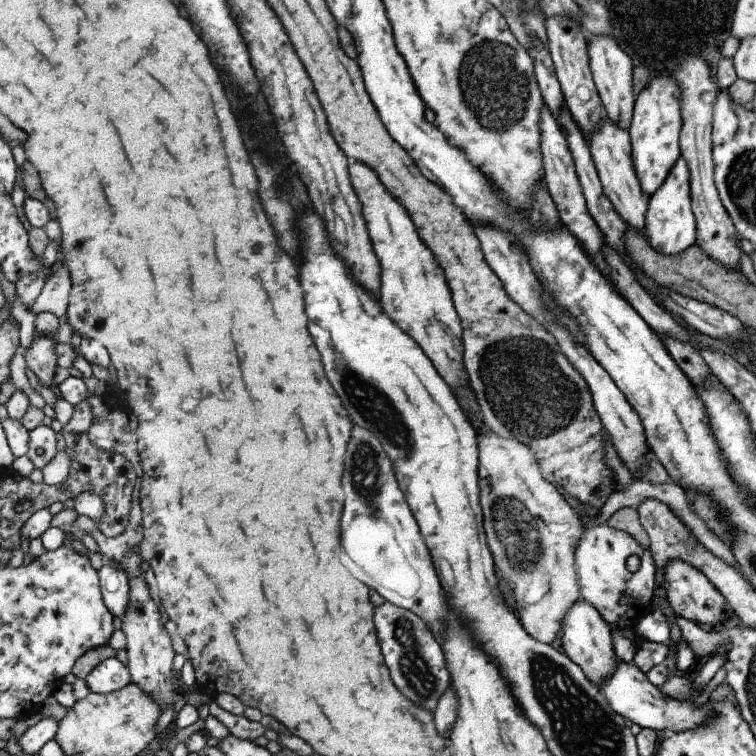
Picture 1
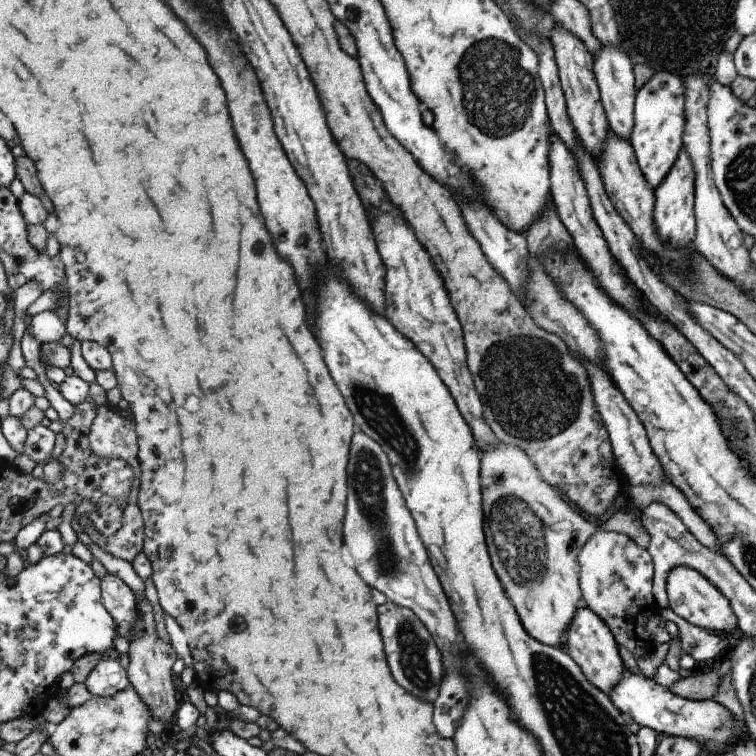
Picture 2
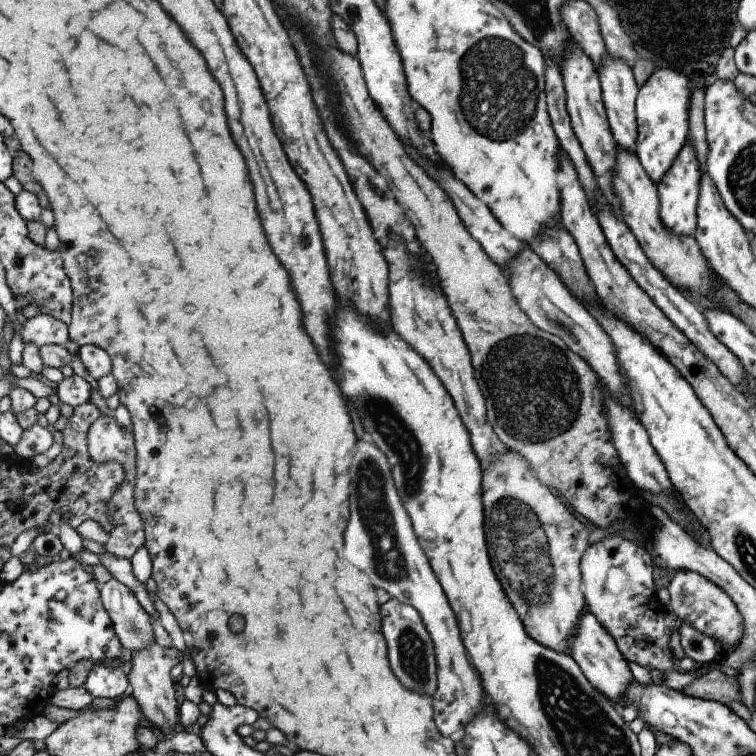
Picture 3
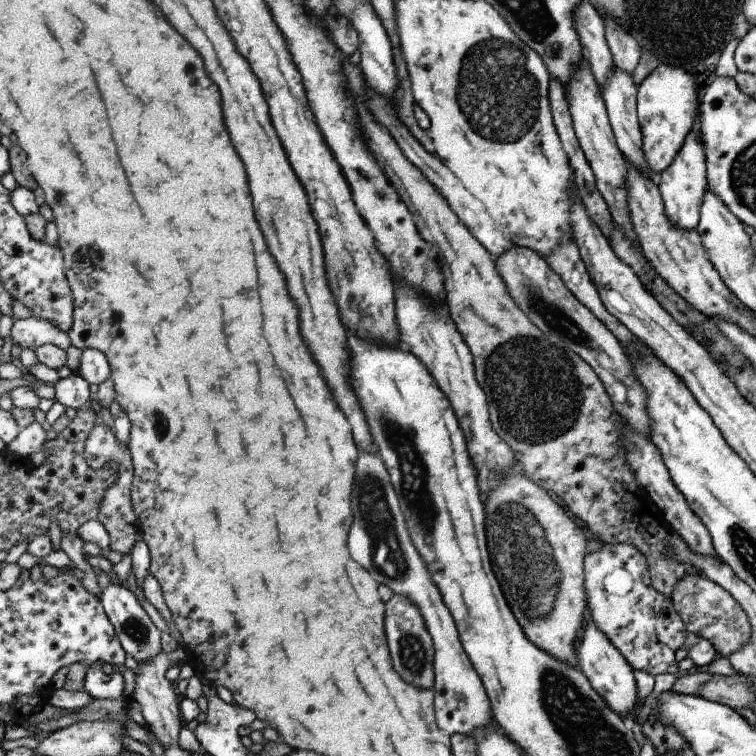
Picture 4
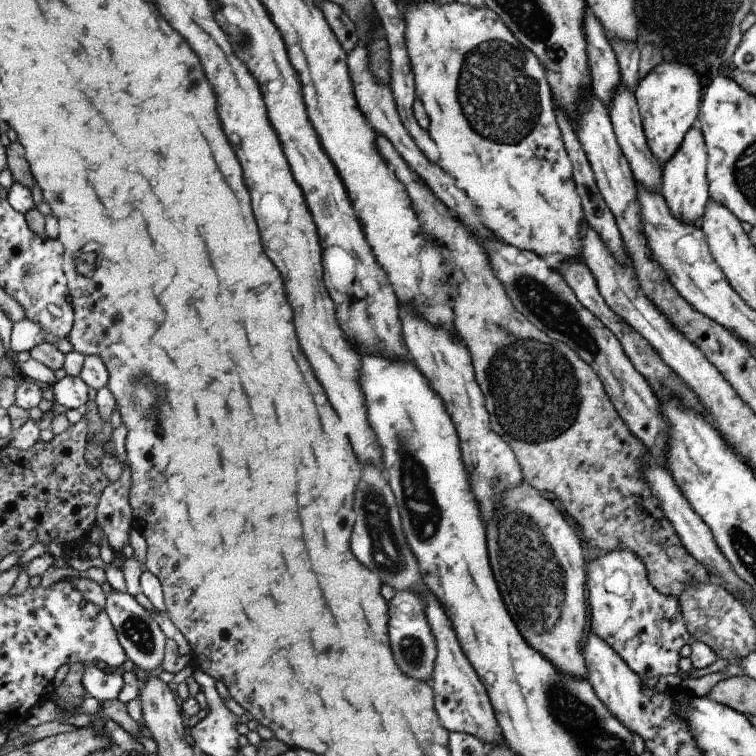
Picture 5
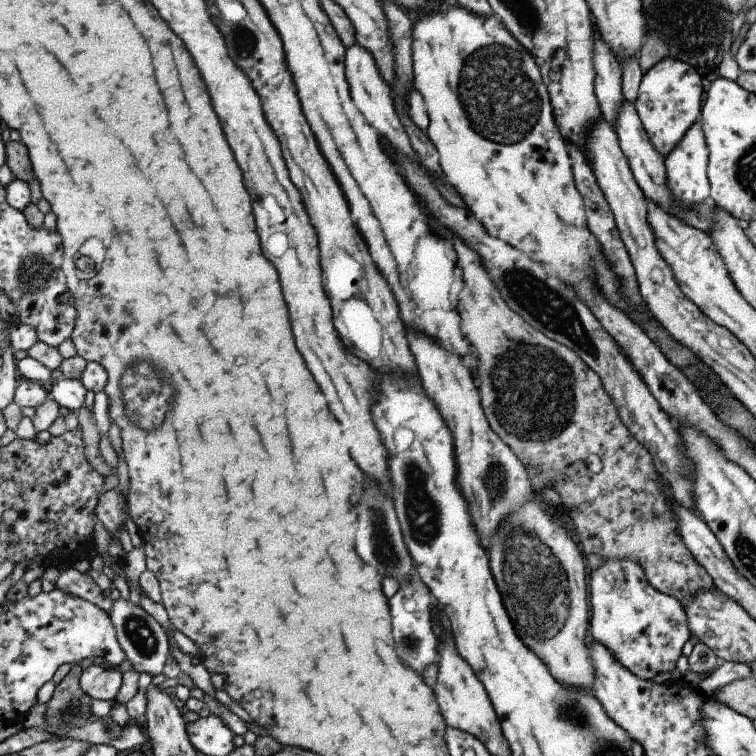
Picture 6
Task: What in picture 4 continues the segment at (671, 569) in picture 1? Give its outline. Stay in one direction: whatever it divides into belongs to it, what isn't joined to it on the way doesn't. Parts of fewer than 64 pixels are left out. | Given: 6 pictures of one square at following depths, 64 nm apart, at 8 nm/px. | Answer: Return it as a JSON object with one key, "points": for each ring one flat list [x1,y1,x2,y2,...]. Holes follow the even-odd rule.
{"points":[[689,574,675,584,669,598,671,606,675,606,675,612,683,620,687,632,699,636,701,640,707,640,717,650,717,658,729,658,733,652,741,650,751,640,751,624,747,620,747,614,723,586,703,576]]}

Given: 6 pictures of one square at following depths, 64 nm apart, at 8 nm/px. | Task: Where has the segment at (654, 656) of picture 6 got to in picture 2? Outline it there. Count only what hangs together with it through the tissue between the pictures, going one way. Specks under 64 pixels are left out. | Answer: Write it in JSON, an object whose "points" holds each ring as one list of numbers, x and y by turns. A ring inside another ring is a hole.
{"points":[[595,532,583,546,577,560,579,590,583,596,581,606,595,612,613,634,617,646,623,646,641,664,643,656,651,654,653,648,659,646,645,630,645,622,659,610,653,596,655,572,651,554,625,534]]}

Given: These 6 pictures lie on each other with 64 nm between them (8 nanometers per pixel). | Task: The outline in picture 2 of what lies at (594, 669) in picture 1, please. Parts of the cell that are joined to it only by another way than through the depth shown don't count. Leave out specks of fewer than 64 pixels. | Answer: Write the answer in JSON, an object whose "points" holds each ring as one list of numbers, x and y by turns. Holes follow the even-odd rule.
{"points":[[579,606,579,610,575,612,563,640,565,640,563,650,571,656,571,660,575,660,575,664,581,668,583,676,595,688,599,688,603,694,609,696,613,692,613,688,621,682,625,666,623,666,623,662,619,658,619,652,617,652,619,646,617,646,613,634,609,632,609,628,605,626,605,622,595,612,591,612,589,608]]}

